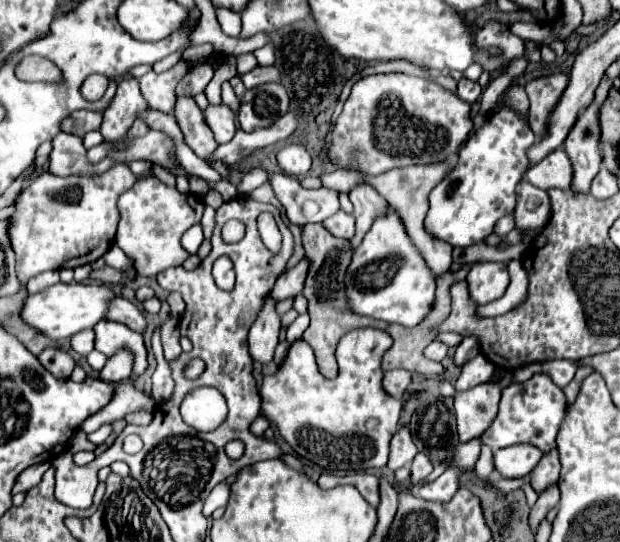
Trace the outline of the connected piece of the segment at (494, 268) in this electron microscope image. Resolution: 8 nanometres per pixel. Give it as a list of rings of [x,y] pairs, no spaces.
[[[477,262],[467,274],[469,296],[477,306],[501,298],[509,286],[507,264],[503,262]]]

